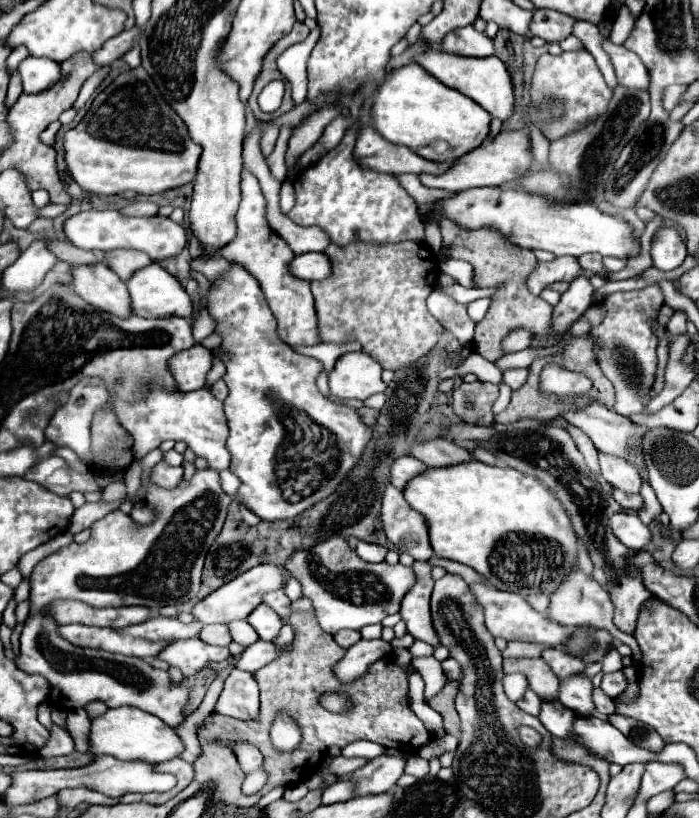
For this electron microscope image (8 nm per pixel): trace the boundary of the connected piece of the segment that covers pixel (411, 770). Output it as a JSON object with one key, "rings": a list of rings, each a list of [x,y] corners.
{"rings":[[[419,756],[410,757],[404,771],[405,773],[422,778],[422,776],[426,776],[429,772],[429,763]]]}

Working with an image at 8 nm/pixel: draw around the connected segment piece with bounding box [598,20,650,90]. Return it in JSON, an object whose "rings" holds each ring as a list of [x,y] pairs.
{"rings":[[[602,20],[598,24],[598,30],[604,38],[602,42],[602,48],[608,52],[610,56],[610,62],[616,70],[616,78],[618,78],[618,84],[626,86],[626,88],[638,88],[638,90],[646,90],[648,88],[648,70],[646,66],[640,62],[640,58],[626,50],[624,46],[616,46],[610,42],[610,30],[612,30],[612,22],[610,20]]]}

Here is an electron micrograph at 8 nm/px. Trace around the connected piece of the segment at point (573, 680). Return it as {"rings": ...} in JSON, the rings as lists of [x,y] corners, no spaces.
{"rings":[[[584,674],[570,676],[560,682],[560,692],[558,700],[570,708],[576,716],[590,718],[594,712],[594,702],[592,702],[592,682]]]}

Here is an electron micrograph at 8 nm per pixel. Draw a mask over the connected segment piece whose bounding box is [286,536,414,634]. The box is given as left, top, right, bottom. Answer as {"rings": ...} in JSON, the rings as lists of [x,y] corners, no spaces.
{"rings":[[[340,536],[328,538],[312,550],[296,552],[286,562],[286,568],[302,584],[302,594],[312,600],[320,628],[328,634],[336,634],[342,628],[360,630],[362,626],[382,622],[388,614],[398,614],[402,598],[414,586],[414,570],[410,566],[364,562]]]}

